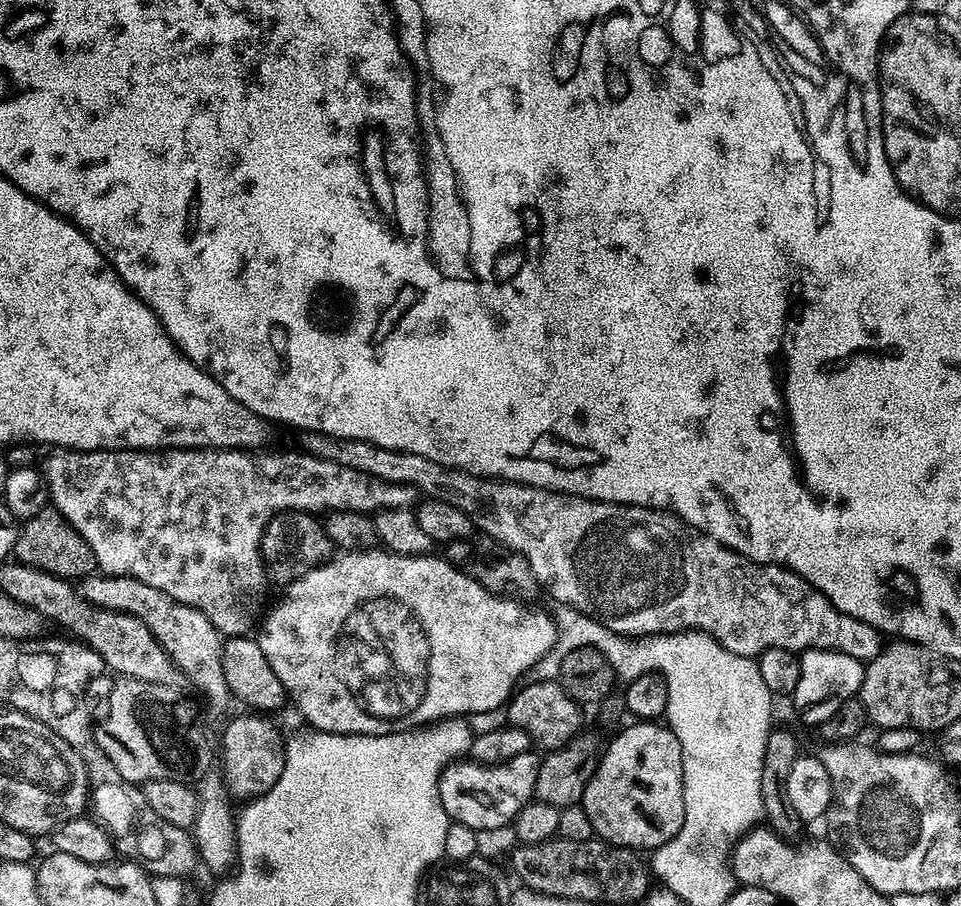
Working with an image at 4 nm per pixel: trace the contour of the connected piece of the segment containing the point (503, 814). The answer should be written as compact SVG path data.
M529 750L518 754L518 758L510 758L504 764L477 764L475 762L453 762L444 769L440 776L440 801L446 810L449 821L470 826L475 832L487 834L496 832L499 828L507 829L515 820L516 815L536 795L538 770L541 757L535 751Z

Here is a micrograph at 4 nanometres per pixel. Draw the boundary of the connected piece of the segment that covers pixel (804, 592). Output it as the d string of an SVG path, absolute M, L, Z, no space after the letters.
M301 431L299 436L301 442L305 444L303 447L309 456L316 456L319 460L329 460L342 466L350 466L350 470L362 470L362 474L370 474L374 478L382 478L386 482L405 484L415 488L417 493L423 494L429 500L441 500L442 502L450 502L450 506L458 506L458 510L466 513L472 519L473 525L483 535L492 537L495 543L502 544L505 548L512 548L515 552L521 552L526 558L526 562L530 562L530 570L534 570L534 574L541 582L543 591L545 593L552 592L553 601L556 604L566 604L570 608L578 609L582 614L594 618L602 626L606 626L618 636L647 638L665 632L695 630L713 636L718 643L726 646L726 650L730 650L734 654L742 654L753 658L759 657L761 652L771 648L785 648L797 654L809 648L828 648L831 652L850 654L850 658L861 662L873 660L880 653L882 633L877 628L862 622L858 618L850 618L850 614L838 610L824 597L823 592L819 592L812 584L807 584L798 573L790 572L778 564L755 564L753 560L747 560L746 557L739 556L734 549L727 548L725 544L719 544L707 532L700 532L696 528L691 528L685 520L681 520L679 516L669 514L667 511L654 508L636 508L633 504L608 504L605 500L587 500L585 496L568 496L564 492L547 492L544 488L532 488L529 484L513 484L507 480L471 476L462 471L461 468L451 468L450 466L442 466L438 462L430 462L430 458L422 458L422 454L386 450L382 446L374 446L370 442L362 442L361 440L339 440L336 436L327 436L321 432Z

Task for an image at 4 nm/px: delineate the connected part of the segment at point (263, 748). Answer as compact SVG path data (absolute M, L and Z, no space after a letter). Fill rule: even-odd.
M248 714L252 716L236 716L224 728L224 768L222 767L222 783L227 789L229 797L240 799L240 802L251 802L258 796L266 793L282 778L284 769L285 737L280 737L280 732L271 724L271 719L260 714Z

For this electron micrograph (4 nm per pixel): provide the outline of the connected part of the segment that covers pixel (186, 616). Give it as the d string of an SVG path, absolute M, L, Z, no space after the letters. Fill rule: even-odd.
M93 574L79 581L78 591L86 602L95 608L112 608L115 612L125 612L138 618L154 634L154 638L166 650L169 661L180 667L180 672L214 704L224 704L230 700L226 686L226 674L222 674L222 637L218 629L198 610L138 582L138 578L129 576L109 576Z

